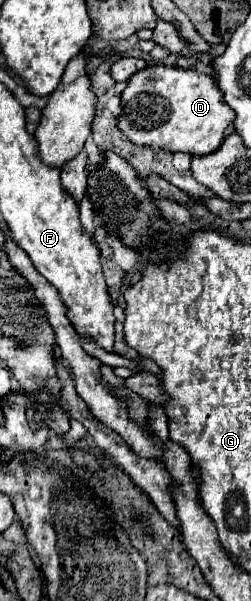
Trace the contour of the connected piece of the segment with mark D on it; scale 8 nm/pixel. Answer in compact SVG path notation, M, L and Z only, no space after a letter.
M148 66L128 82L126 90L122 92L122 110L124 114L118 118L118 128L138 146L154 146L160 150L170 152L188 152L192 156L212 154L220 148L224 140L226 128L232 124L232 110L224 104L222 92L212 84L212 76L196 70L182 70L182 68L166 68L166 66Z

